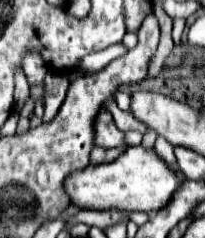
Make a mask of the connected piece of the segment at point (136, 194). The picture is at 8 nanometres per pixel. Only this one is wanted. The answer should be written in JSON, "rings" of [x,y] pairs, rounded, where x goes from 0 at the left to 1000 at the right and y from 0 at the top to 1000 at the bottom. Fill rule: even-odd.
{"rings":[[[693,609],[624,618],[566,676],[439,693],[390,727],[361,727],[322,761],[322,803],[341,836],[400,878],[585,878],[585,887],[712,887],[761,895],[810,870],[849,828],[868,786],[898,769],[898,744],[868,710],[839,710],[771,660],[751,626],[702,626]]]}

